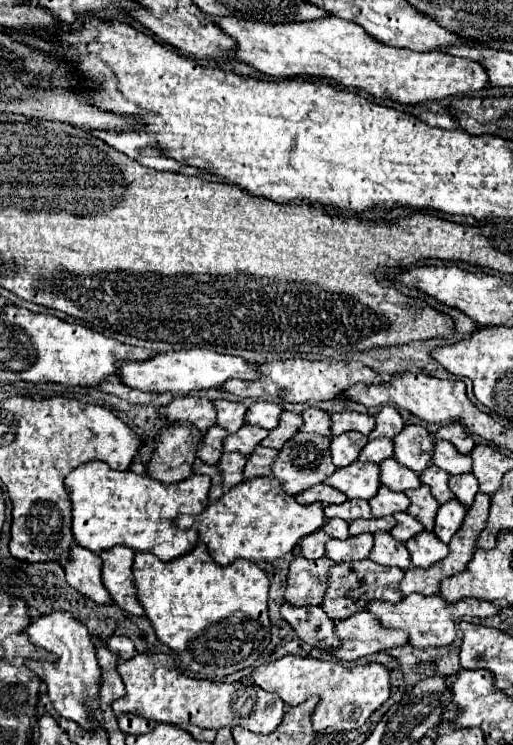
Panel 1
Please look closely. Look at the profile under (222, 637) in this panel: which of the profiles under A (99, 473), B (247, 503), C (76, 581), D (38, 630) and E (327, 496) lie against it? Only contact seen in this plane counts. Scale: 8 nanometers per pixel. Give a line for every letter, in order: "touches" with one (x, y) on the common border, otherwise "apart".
A: touches (168, 560)
B: touches (229, 563)
C: apart
D: apart
E: apart

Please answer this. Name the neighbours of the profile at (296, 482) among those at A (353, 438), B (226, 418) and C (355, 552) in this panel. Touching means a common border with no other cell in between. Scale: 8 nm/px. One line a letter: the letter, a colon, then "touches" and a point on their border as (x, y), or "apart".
A: touches (331, 455)
B: apart
C: apart

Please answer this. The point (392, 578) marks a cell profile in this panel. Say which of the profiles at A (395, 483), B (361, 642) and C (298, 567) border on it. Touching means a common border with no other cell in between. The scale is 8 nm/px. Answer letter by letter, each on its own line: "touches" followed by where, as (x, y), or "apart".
A: apart
B: touches (351, 615)
C: touches (327, 583)

